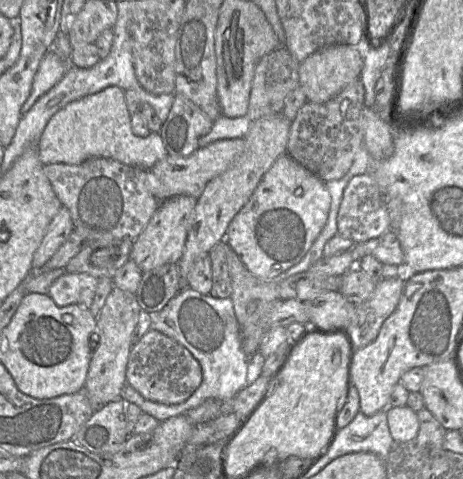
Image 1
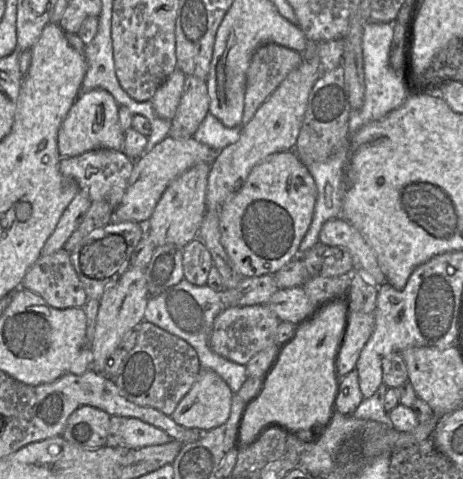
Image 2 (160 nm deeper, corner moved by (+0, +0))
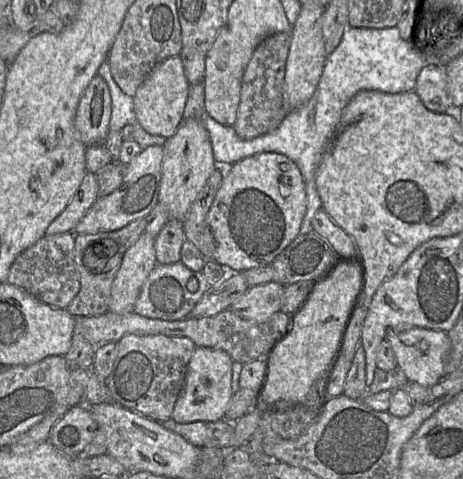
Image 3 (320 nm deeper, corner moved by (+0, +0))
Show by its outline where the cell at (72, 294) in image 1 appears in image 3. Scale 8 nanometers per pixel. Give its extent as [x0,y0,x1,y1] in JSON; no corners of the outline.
[7,232,80,309]

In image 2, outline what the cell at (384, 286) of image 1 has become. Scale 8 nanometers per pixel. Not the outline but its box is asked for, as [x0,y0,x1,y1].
[336,311,375,385]

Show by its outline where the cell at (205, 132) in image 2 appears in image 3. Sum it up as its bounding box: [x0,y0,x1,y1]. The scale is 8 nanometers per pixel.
[201,26,430,234]

